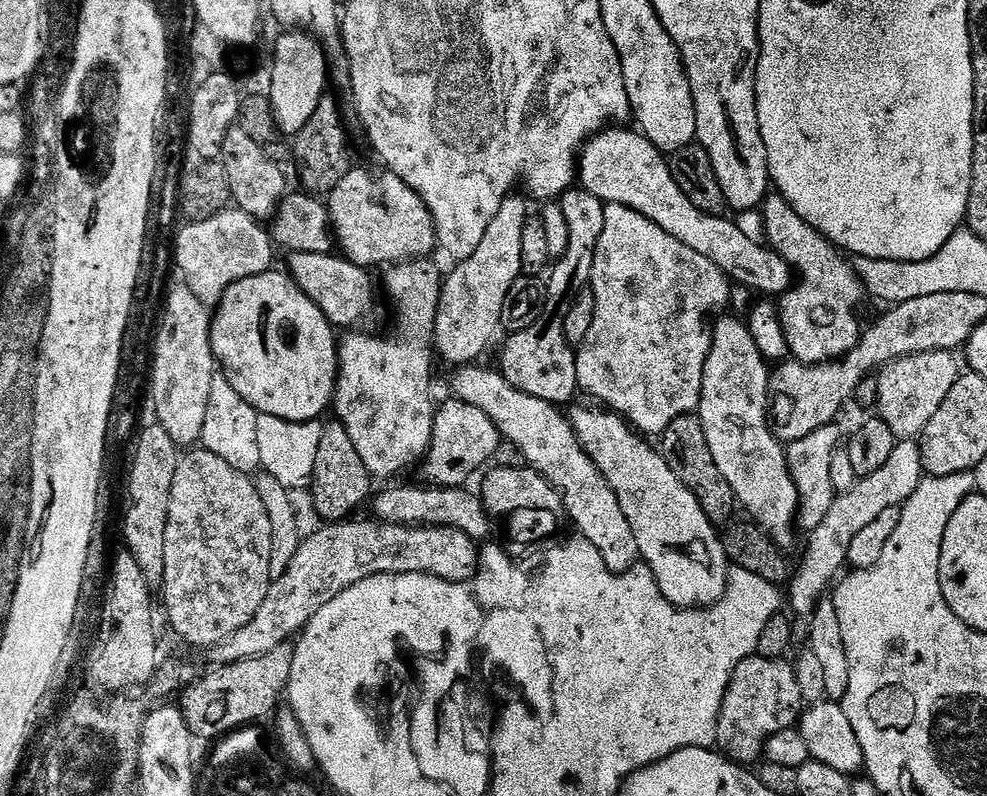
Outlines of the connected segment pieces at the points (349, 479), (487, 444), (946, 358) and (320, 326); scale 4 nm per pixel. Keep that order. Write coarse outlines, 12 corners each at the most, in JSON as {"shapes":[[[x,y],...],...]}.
{"shapes":[[[343,423],[324,426],[310,489],[327,523],[371,497],[369,471]],[[439,405],[425,481],[460,488],[502,435],[478,406]],[[950,348],[879,369],[878,416],[897,438],[927,429],[966,371]],[[283,271],[225,288],[212,352],[261,413],[333,407],[337,329]]]}

